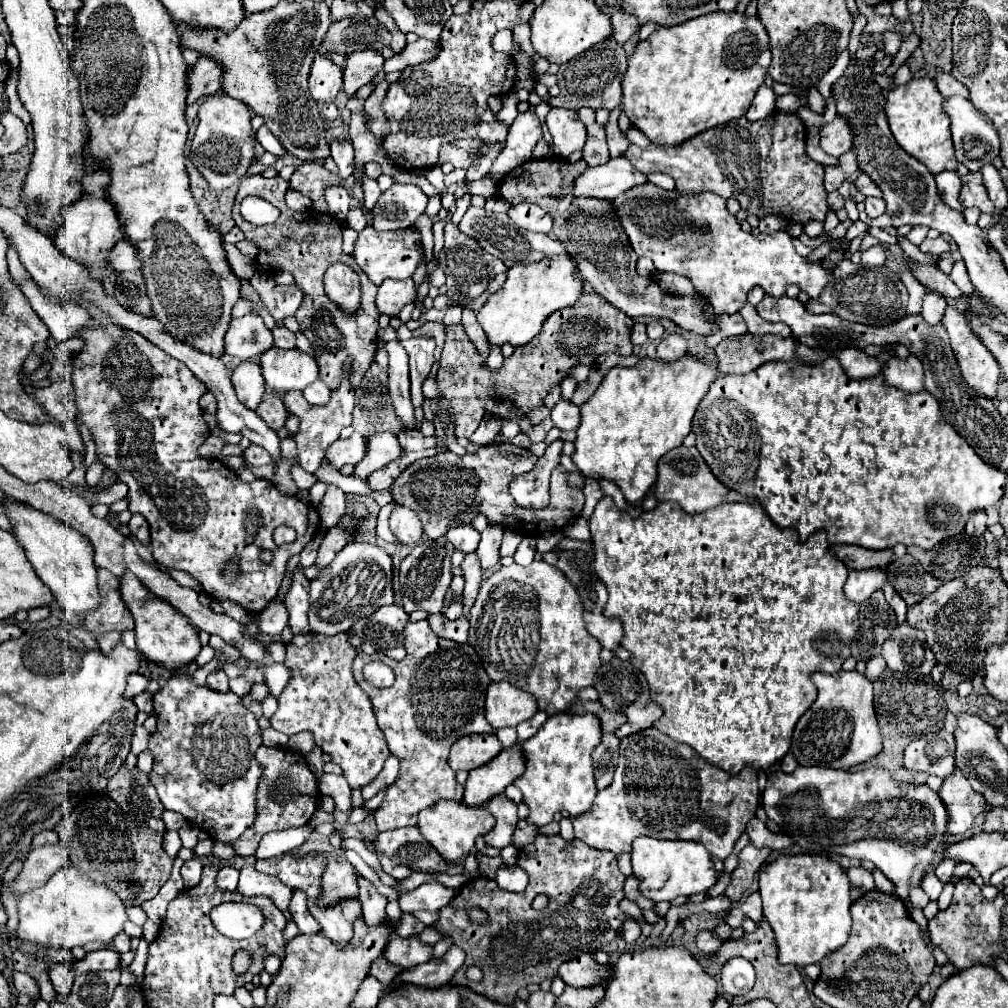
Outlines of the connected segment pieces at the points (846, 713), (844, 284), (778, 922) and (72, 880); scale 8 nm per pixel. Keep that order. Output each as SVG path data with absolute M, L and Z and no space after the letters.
M839 671L835 675L813 673L811 679L817 685L819 695L797 721L791 743L791 753L799 765L849 769L877 755L881 751L881 733L873 707L871 681L857 671Z
M841 261L831 275L831 283L823 289L819 299L807 301L807 311L811 313L833 313L845 321L863 323L863 325L885 325L905 317L907 289L891 269L883 267L865 267L853 265L851 261Z
M779 855L775 861L763 867L763 871L759 873L759 893L763 899L763 917L769 921L775 933L779 963L805 967L811 963L819 963L827 953L845 945L851 931L849 889L849 879L843 867L823 855Z
M73 865L57 871L43 887L21 895L17 903L17 937L55 949L73 949L89 941L111 943L113 937L123 931L123 923L127 921L125 905L121 899L111 889L91 883L91 879L87 879Z

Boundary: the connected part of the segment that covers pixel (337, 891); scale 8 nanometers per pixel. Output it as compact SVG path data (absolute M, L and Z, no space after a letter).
M309 851L303 857L325 857L327 867L323 871L321 879L321 895L319 895L319 907L341 903L343 899L357 899L359 895L359 873L357 869L337 853L323 853L323 851Z

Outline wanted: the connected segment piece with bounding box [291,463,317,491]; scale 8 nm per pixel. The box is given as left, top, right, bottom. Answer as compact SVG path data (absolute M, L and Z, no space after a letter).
M297 463L291 467L291 475L293 475L293 481L295 481L295 485L297 485L297 489L311 489L311 485L317 481L315 479L315 475L311 475L311 473L307 473L307 471L303 471Z

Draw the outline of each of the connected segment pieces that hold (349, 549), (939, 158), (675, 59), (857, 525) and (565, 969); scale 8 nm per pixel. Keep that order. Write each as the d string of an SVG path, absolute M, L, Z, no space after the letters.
M363 541L345 545L337 553L337 557L325 569L321 569L319 575L309 583L311 611L307 615L311 633L335 635L341 631L349 631L355 621L375 613L383 605L391 605L391 567L391 557L377 545Z
M919 77L891 89L885 103L885 113L895 141L911 157L921 161L933 175L947 169L951 171L957 169L957 159L955 159L951 131L949 131L949 117L943 113L941 103L943 103L943 95L939 93L935 81L929 77Z
M711 13L711 15L701 15L699 19L691 19L687 23L681 23L681 25L675 25L675 27L659 27L655 33L651 33L645 41L641 41L637 47L635 47L635 53L629 57L629 67L623 75L623 111L627 113L627 117L631 119L631 125L635 129L639 129L641 133L645 133L649 137L651 143L655 145L679 145L711 127L717 127L721 123L727 123L731 119L737 119L741 115L747 113L747 109L751 107L751 101L755 97L755 91L759 89L759 85L763 85L765 81L765 75L767 75L767 67L771 63L771 51L769 51L769 45L767 45L767 31L763 29L763 25L759 23L757 17L747 17L747 15L739 15L739 13Z
M795 359L771 361L747 375L717 377L709 387L709 393L701 399L695 411L693 433L697 435L699 453L703 455L703 459L709 463L711 471L715 473L715 477L725 487L739 491L745 497L757 499L765 507L773 523L777 523L781 529L787 529L787 527L795 529L799 533L799 539L807 539L815 531L825 529L831 545L847 543L847 545L861 545L865 549L881 551L881 549L891 549L897 543L903 543L907 547L917 545L921 549L931 549L939 541L959 535L965 529L967 519L973 511L983 511L999 503L1005 487L1005 473L983 463L983 459L967 445L967 441L963 441L961 435L949 427L949 423L943 423L943 415L939 415L939 405L935 403L935 399L931 399L931 395L927 395L927 391L905 393L895 387L887 387L881 375L875 375L863 381L849 379L837 359L827 359L819 367L803 365Z
M579 955L559 967L559 977L565 981L565 985L571 985L571 987L605 985L605 981L611 975L613 975L611 967L597 965L593 955Z

